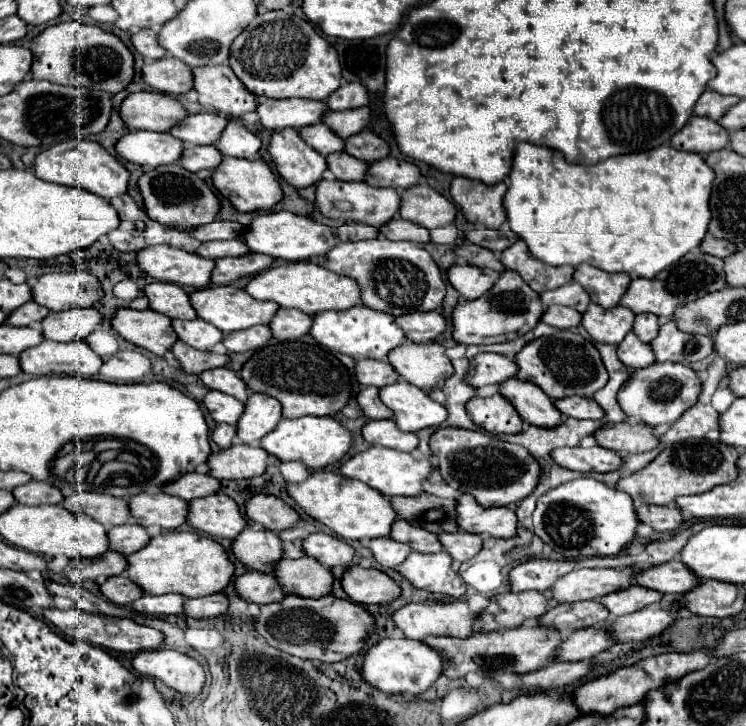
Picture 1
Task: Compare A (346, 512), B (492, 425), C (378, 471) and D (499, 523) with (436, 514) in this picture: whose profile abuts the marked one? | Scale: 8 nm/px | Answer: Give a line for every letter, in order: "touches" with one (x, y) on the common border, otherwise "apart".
A: touches (392, 507)
B: apart
C: touches (405, 495)
D: touches (456, 514)

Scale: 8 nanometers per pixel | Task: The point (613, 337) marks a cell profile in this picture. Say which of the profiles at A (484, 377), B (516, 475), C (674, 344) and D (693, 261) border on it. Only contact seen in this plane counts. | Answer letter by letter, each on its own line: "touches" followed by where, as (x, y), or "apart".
A: apart
B: apart
C: apart
D: touches (628, 309)

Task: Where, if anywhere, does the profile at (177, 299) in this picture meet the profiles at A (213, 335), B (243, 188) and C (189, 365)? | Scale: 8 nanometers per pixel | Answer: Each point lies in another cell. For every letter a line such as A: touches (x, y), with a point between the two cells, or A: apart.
A: touches (184, 319)
B: apart
C: apart

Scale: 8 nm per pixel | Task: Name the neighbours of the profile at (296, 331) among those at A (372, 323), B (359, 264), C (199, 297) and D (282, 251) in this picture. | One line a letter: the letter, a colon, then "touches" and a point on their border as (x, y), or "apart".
A: touches (311, 324)
B: apart
C: touches (273, 315)
D: apart

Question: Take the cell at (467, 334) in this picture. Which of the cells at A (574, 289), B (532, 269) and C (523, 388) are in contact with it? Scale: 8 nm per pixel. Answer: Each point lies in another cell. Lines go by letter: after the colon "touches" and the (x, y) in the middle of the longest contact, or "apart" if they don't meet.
A: touches (541, 301)
B: touches (523, 280)
C: apart

